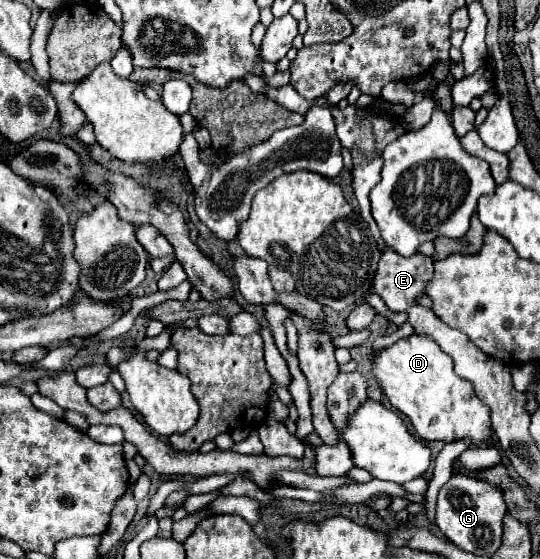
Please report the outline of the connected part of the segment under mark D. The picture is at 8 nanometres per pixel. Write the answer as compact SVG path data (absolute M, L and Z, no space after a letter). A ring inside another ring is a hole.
M412 334L372 354L370 372L390 404L410 418L422 440L452 442L468 438L472 446L482 446L490 440L490 410L476 398L472 384L454 374L452 358L432 338Z

